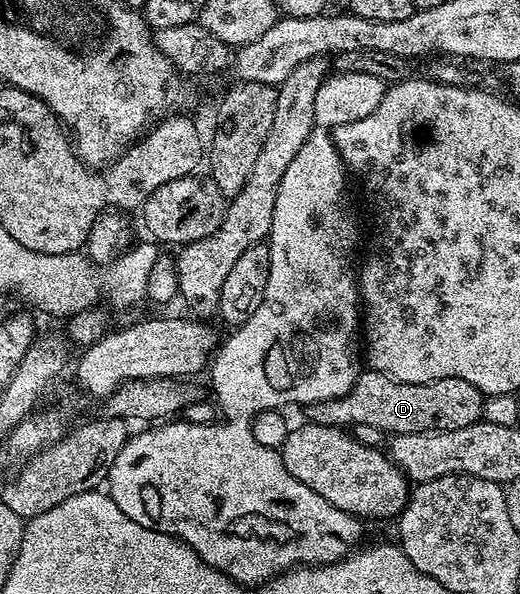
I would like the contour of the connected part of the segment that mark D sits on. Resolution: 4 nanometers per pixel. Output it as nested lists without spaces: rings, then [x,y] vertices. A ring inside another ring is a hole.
[[[365,369],[346,395],[308,404],[304,408],[304,418],[311,423],[342,429],[352,428],[355,423],[371,425],[371,429],[384,431],[389,437],[424,431],[454,431],[482,422],[485,400],[486,396],[475,389],[475,385],[467,385],[467,381],[436,379],[430,383],[400,383],[382,371]]]

